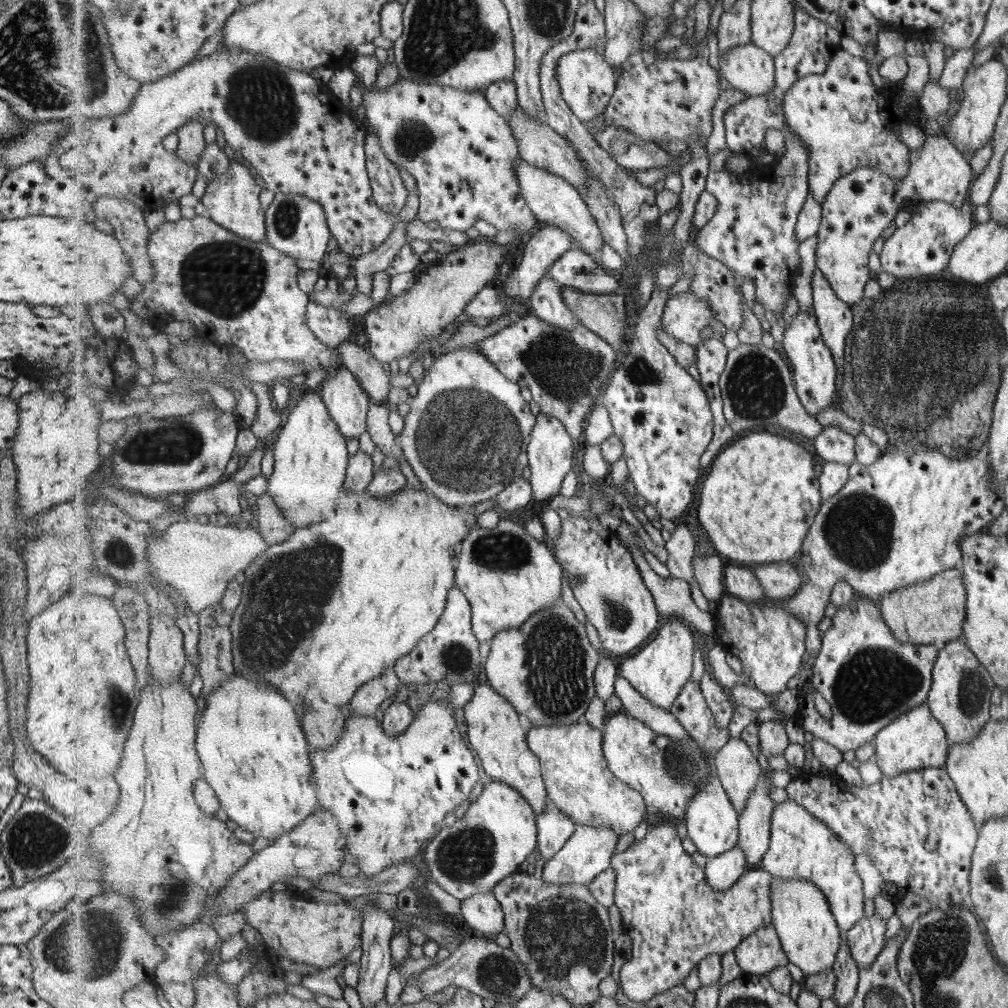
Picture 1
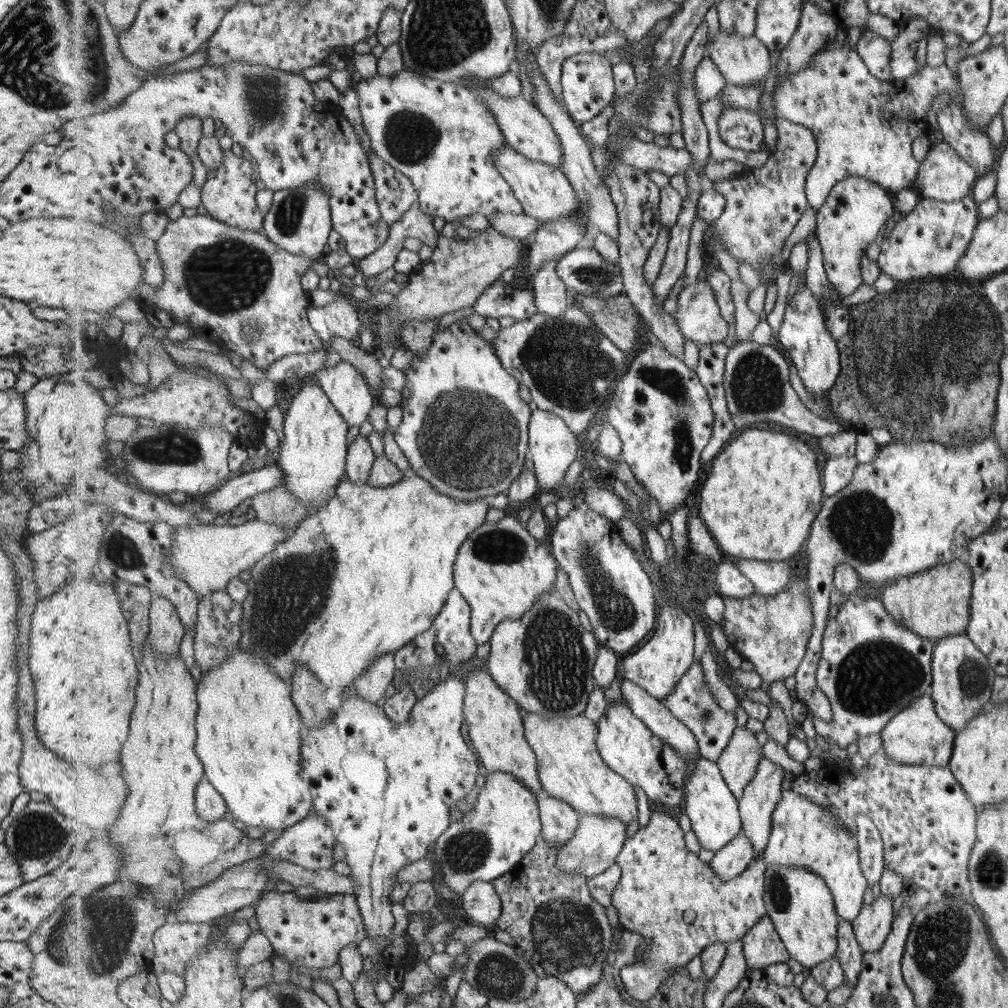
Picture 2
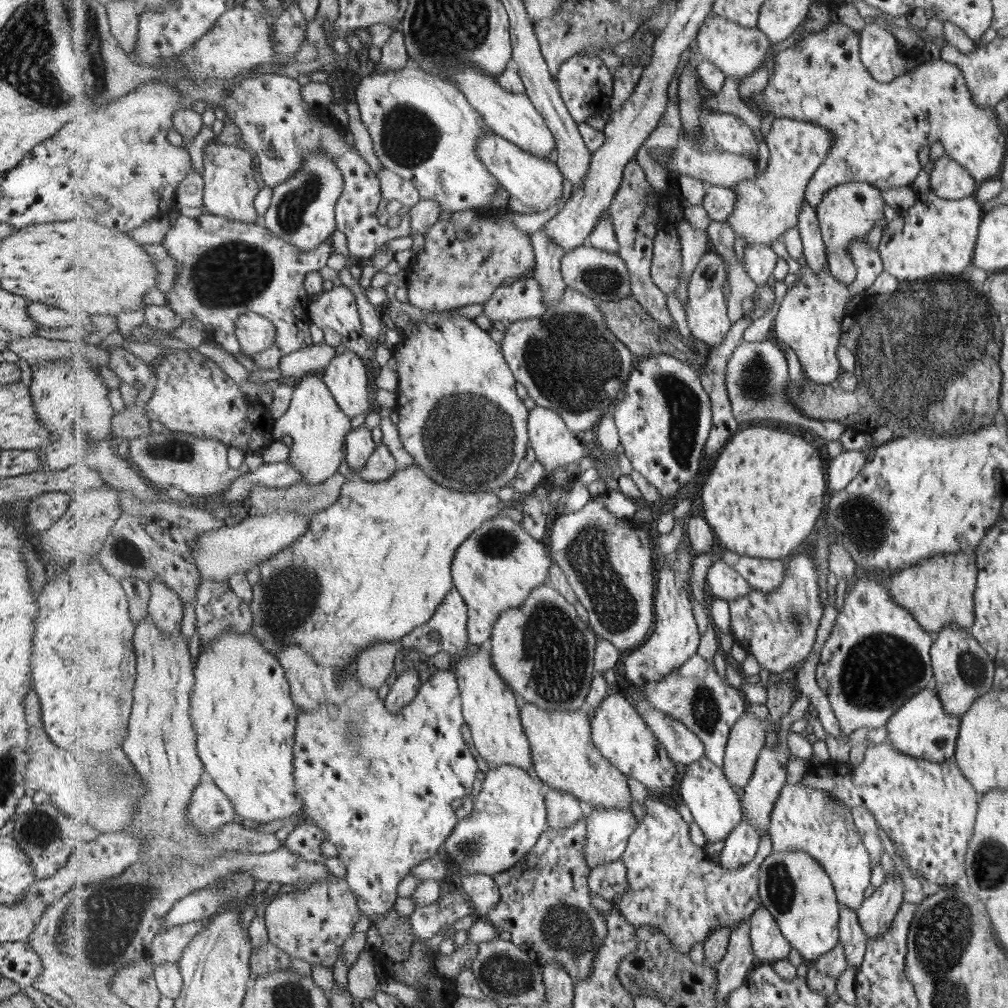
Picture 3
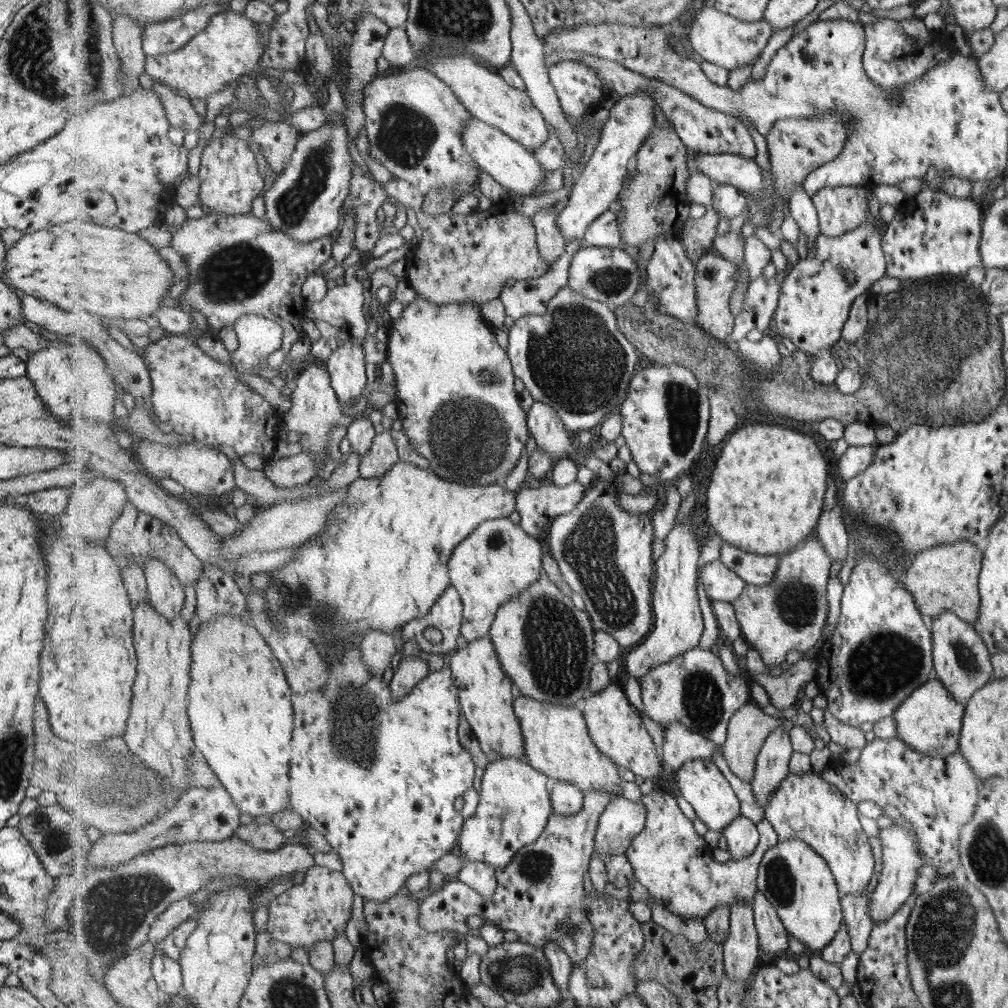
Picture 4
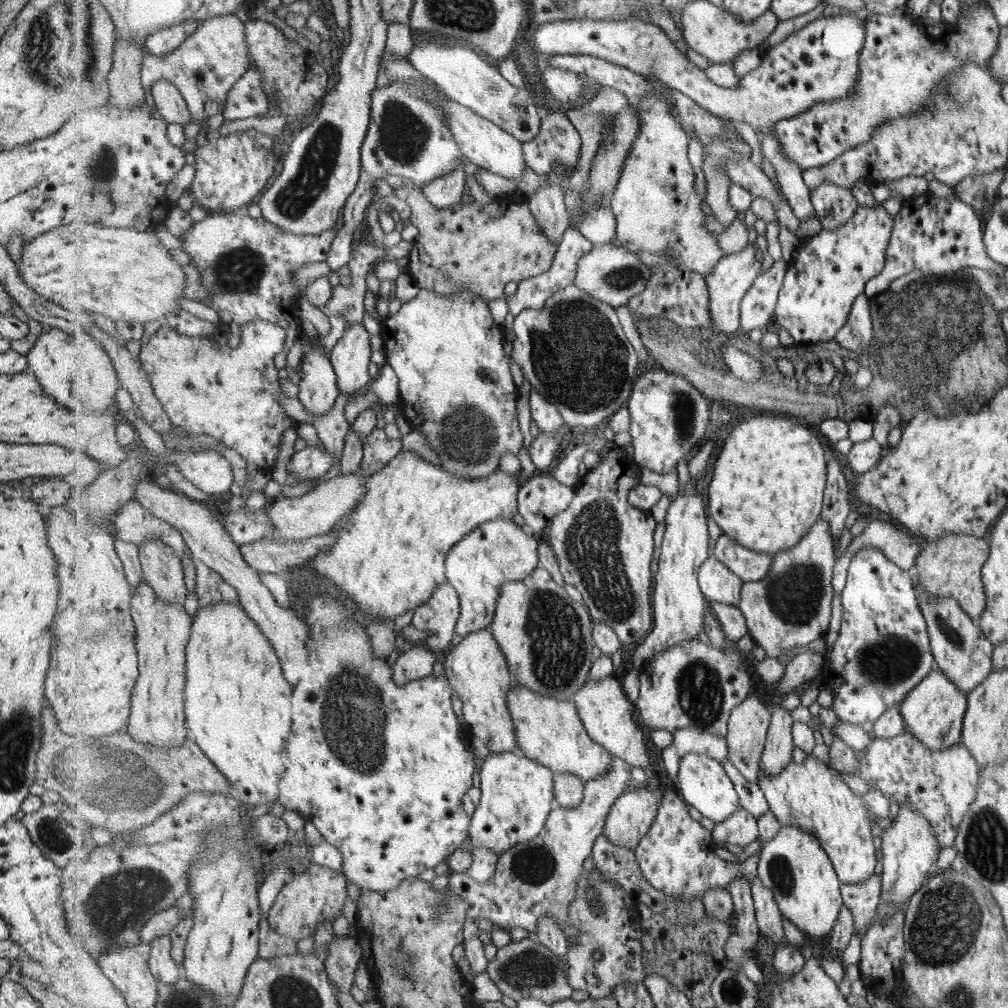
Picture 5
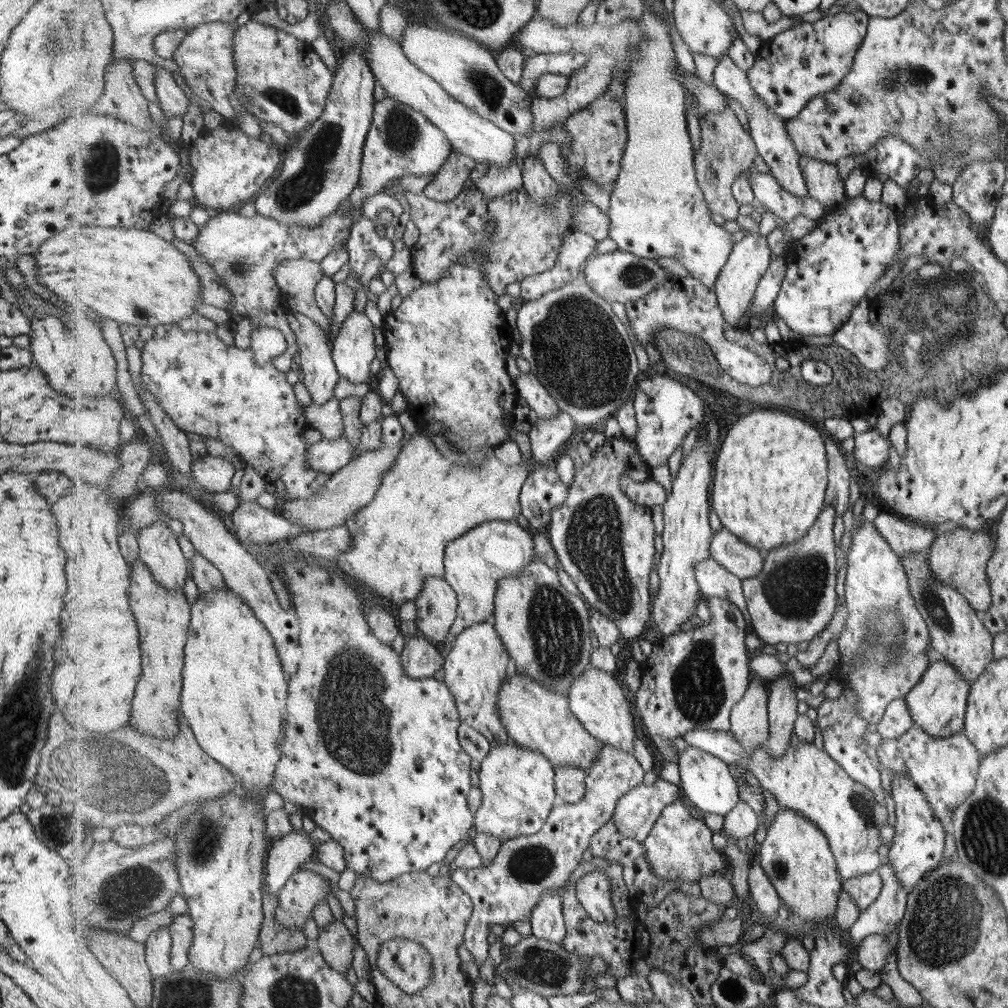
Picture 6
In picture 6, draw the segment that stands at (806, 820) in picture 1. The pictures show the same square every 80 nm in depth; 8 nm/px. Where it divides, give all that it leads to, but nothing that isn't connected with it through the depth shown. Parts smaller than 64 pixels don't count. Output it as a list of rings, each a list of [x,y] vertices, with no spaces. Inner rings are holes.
[[[690,730],[683,739],[691,747],[709,751],[731,766],[755,774],[762,790],[772,792],[781,809],[801,811],[813,819],[829,839],[843,880],[872,874],[882,866],[881,856],[877,853],[883,842],[881,828],[889,822],[889,810],[868,786],[855,780],[825,748],[819,750],[813,741],[799,739],[797,748],[790,744],[782,757],[774,759],[767,744],[749,750],[731,730]]]

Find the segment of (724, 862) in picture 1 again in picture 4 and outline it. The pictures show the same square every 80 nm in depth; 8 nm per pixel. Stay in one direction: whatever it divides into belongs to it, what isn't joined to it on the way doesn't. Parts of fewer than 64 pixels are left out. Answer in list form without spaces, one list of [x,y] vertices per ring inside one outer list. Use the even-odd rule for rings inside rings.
[[[743,815],[737,817],[722,831],[709,830],[705,838],[708,843],[714,843],[721,838],[721,835],[727,840],[727,851],[731,855],[729,856],[731,862],[741,862],[753,856],[760,844],[758,826],[753,820]]]

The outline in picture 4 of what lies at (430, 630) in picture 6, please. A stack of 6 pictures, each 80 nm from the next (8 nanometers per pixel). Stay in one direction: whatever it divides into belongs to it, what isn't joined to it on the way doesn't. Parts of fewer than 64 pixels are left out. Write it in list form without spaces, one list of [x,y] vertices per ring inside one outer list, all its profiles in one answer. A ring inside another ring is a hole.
[[[451,585],[441,595],[430,611],[422,617],[407,623],[402,630],[404,641],[413,639],[421,650],[435,654],[453,653],[459,650],[457,638],[461,636],[461,625],[464,619],[464,602],[459,591]],[[427,628],[438,629],[443,636],[441,643],[433,644],[423,637]]]

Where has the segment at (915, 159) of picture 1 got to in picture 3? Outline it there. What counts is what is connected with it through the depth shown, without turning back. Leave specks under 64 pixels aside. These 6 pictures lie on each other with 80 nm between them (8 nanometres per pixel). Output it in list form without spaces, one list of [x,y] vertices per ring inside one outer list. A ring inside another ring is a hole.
[[[945,157],[933,162],[929,175],[929,189],[945,200],[959,200],[973,195],[977,189],[976,179],[959,163]],[[848,182],[833,187],[825,196],[824,200],[815,207],[817,220],[825,242],[825,257],[827,265],[833,276],[852,285],[856,281],[858,272],[856,263],[848,254],[848,246],[857,239],[862,239],[869,234],[869,230],[877,224],[879,218],[883,218],[885,210],[884,195],[881,189],[868,182]]]

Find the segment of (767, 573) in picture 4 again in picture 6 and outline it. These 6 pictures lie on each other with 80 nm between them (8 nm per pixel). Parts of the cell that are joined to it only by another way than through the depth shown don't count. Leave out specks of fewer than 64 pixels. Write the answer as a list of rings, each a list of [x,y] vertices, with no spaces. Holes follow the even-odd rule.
[[[725,527],[714,533],[710,553],[711,557],[743,581],[756,577],[764,567],[765,552],[752,547]]]

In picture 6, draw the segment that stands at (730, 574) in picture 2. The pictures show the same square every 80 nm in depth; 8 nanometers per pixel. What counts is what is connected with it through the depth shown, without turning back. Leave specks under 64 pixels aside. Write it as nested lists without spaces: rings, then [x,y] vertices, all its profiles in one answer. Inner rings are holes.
[[[713,557],[696,566],[696,579],[705,598],[729,600],[732,604],[739,605],[747,615],[748,601],[744,595],[744,581]]]

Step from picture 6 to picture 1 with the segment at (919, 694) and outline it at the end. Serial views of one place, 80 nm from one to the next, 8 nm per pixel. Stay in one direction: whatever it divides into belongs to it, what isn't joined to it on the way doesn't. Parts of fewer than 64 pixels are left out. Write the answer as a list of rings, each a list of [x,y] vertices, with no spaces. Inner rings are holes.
[[[926,704],[916,706],[912,711],[896,718],[889,726],[880,730],[873,743],[875,760],[881,772],[888,777],[896,777],[917,769],[942,768],[949,749],[947,732],[940,722],[933,718],[932,711]]]

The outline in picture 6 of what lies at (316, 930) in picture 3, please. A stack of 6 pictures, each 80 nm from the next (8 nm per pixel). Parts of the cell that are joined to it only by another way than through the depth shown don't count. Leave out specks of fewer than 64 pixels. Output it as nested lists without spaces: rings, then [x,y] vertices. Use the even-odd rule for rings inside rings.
[[[317,872],[300,873],[294,876],[278,892],[279,908],[275,917],[288,930],[302,932],[303,924],[313,918],[313,910],[319,902],[326,902],[327,888],[331,882]]]

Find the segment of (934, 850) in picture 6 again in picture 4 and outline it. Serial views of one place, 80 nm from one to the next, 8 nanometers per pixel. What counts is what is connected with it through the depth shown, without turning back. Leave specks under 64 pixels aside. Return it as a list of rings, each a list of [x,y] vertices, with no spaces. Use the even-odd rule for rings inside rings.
[[[891,825],[879,833],[882,842],[882,870],[877,886],[872,891],[869,911],[874,922],[888,921],[909,900],[915,890],[917,869],[923,867],[923,860],[917,854],[917,836],[909,825]]]

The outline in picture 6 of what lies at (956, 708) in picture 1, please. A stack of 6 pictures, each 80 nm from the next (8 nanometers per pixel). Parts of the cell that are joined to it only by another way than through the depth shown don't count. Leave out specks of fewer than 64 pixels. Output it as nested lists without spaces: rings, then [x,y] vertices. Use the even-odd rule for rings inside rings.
[[[921,549],[902,560],[909,577],[909,586],[917,610],[927,623],[933,655],[953,665],[971,685],[993,659],[993,636],[989,634],[989,630],[981,620],[981,614],[969,604],[968,600],[953,585],[944,585],[934,577],[926,563],[928,549]]]

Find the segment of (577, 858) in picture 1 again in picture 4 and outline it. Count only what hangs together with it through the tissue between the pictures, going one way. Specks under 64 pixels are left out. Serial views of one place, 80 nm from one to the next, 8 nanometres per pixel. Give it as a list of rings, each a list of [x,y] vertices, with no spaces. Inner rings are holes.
[[[623,795],[613,799],[601,815],[594,854],[626,854],[647,825],[648,808],[642,796],[637,802]]]

